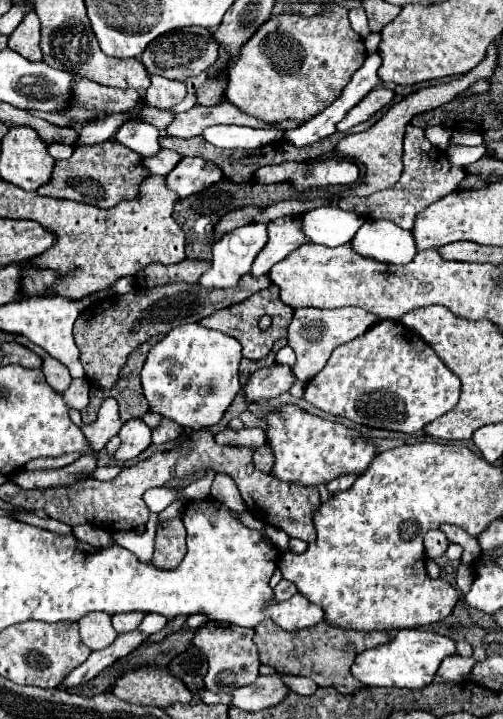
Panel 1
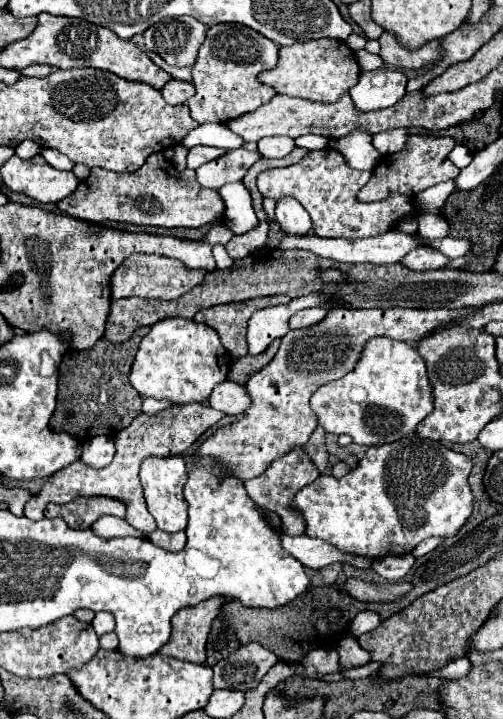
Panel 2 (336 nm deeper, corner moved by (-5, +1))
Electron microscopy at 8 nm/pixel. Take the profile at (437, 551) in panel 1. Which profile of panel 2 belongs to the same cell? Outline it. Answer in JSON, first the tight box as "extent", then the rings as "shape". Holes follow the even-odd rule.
{"extent":[412,537,444,557],"shape":[[[428,537],[428,539],[424,539],[424,541],[412,551],[412,555],[414,555],[414,557],[422,557],[422,555],[434,551],[434,549],[436,549],[438,545],[442,545],[442,543],[444,543],[442,537]]]}

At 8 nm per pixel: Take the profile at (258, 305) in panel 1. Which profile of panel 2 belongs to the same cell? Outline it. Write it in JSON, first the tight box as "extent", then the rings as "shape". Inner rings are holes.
{"extent":[194,295,290,357],"shape":[[[286,295],[280,297],[260,297],[252,301],[242,303],[228,303],[228,305],[216,305],[210,309],[204,309],[194,315],[198,323],[206,323],[208,327],[216,329],[220,335],[220,341],[234,357],[244,357],[248,353],[246,333],[248,333],[248,321],[254,311],[270,307],[270,305],[286,305],[290,299]]]}

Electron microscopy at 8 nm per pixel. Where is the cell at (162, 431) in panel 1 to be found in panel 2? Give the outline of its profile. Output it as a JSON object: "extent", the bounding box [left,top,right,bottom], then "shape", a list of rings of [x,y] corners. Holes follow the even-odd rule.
{"extent":[24,405,224,535],"shape":[[[186,405],[184,409],[168,407],[168,409],[164,409],[164,411],[156,413],[156,415],[140,413],[130,423],[130,427],[122,429],[116,435],[116,457],[114,457],[114,461],[106,469],[98,471],[98,469],[86,467],[82,461],[74,461],[66,469],[54,473],[44,483],[42,491],[38,493],[38,497],[34,497],[34,499],[30,499],[26,503],[24,515],[30,517],[30,519],[42,519],[42,513],[44,513],[44,507],[46,507],[48,501],[52,501],[52,503],[68,503],[76,495],[106,495],[106,497],[124,499],[124,503],[128,505],[126,521],[132,527],[136,527],[138,531],[150,535],[156,529],[156,523],[154,523],[152,515],[146,509],[146,501],[144,501],[143,489],[139,479],[142,459],[148,457],[148,455],[170,457],[170,455],[184,453],[206,429],[210,429],[222,417],[224,417],[222,411],[216,411],[216,409],[206,407],[206,405]]]}

